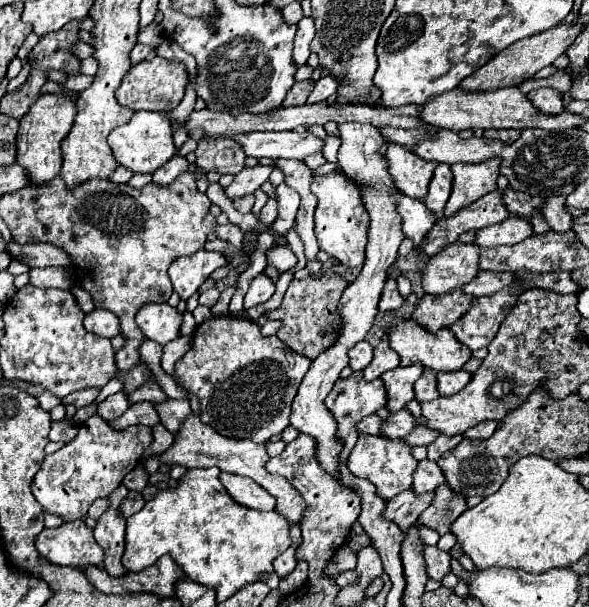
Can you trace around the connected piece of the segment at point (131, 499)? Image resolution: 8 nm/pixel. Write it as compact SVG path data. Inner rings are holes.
M130 491L128 497L120 503L120 515L122 515L124 519L128 519L128 517L132 517L134 513L138 513L142 507L144 507L142 495L136 493L136 491Z

